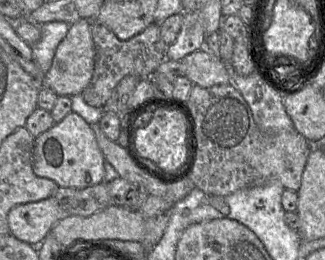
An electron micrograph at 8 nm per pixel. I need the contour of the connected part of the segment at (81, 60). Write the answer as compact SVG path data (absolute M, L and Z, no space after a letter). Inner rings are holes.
M80 18L70 25L64 39L59 43L50 69L45 73L41 88L48 88L58 96L81 94L91 80L94 70L94 43L91 34L91 21Z

